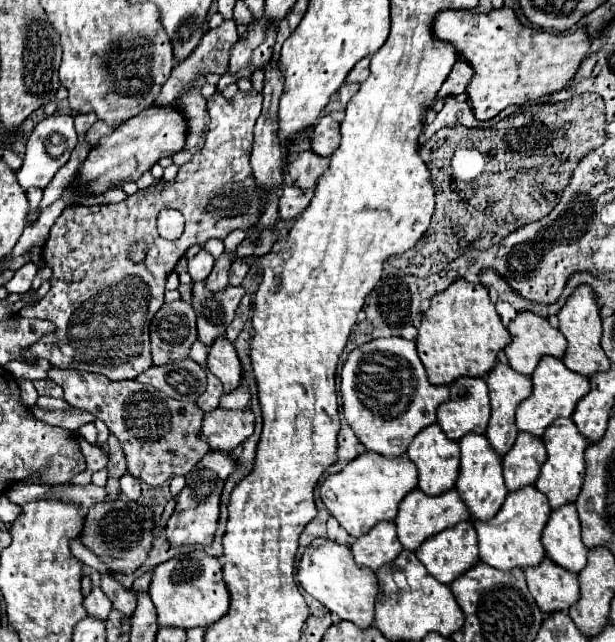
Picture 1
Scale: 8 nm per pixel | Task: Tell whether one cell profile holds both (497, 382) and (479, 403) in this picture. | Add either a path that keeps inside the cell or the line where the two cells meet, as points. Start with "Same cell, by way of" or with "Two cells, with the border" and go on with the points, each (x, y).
Two cells, with the border (485, 378), (488, 386), (491, 405), (491, 417), (489, 423), (487, 424), (485, 434)

